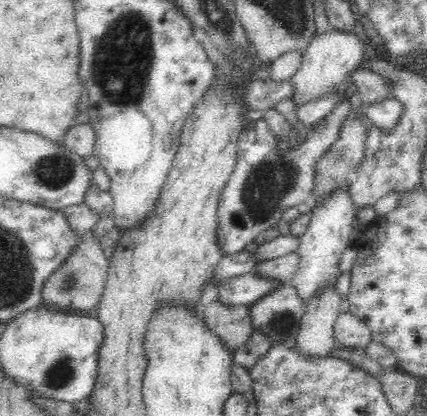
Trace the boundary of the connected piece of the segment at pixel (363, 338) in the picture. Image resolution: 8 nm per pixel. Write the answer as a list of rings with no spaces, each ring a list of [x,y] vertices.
[[[342,312],[335,322],[333,337],[337,346],[351,349],[364,349],[371,341],[369,326],[350,312]]]

